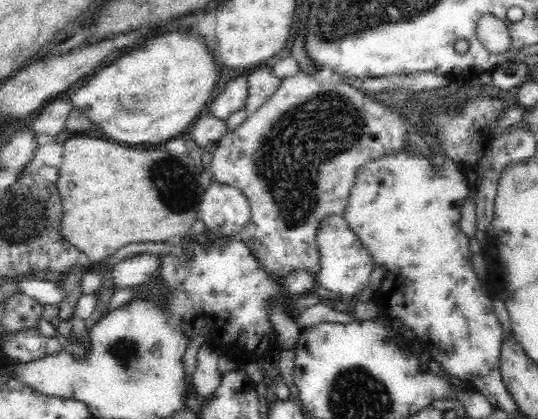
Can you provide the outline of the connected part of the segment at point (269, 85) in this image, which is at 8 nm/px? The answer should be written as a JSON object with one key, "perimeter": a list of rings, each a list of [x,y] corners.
{"perimeter":[[[261,68],[247,78],[248,93],[245,100],[247,115],[253,114],[273,96],[282,80],[275,77],[269,68]]]}

